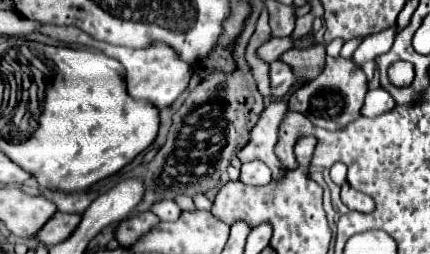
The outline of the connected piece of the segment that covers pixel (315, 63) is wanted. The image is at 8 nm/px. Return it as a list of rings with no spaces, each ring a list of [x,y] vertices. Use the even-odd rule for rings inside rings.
[[[319,43],[319,45],[311,47],[311,49],[305,49],[305,51],[291,49],[281,59],[287,61],[295,69],[297,81],[301,81],[301,79],[311,81],[315,75],[319,75],[323,71],[323,65],[325,65],[325,45]]]

